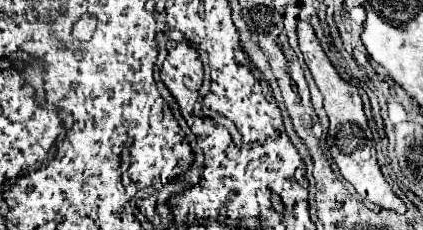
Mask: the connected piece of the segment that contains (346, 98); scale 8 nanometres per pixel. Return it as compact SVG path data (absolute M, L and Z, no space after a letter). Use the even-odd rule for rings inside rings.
M301 21L299 27L297 27L297 35L299 35L299 47L305 55L305 63L319 87L319 91L323 93L325 97L325 111L329 115L329 137L327 137L327 147L329 147L329 153L333 157L333 161L337 163L341 175L355 187L355 191L375 203L375 205L381 205L385 209L393 209L397 213L405 213L407 207L405 203L393 193L391 185L385 181L385 177L381 175L381 169L377 165L377 157L375 157L375 141L373 141L373 133L371 129L367 127L367 117L365 117L365 111L363 111L363 101L359 97L359 91L349 85L345 79L339 77L337 69L333 67L333 63L329 61L329 57L325 55L323 47L319 45L319 39L311 27L311 23L307 21ZM355 117L359 117L359 123L355 121Z

